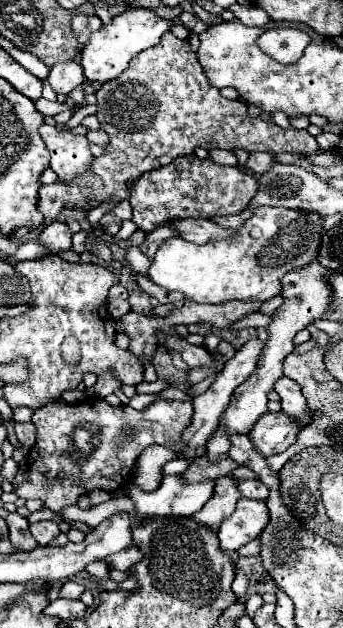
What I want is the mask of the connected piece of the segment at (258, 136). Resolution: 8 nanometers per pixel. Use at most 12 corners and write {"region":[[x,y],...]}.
{"region":[[164,35],[96,91],[110,141],[40,211],[88,213],[196,147],[314,155]]}

